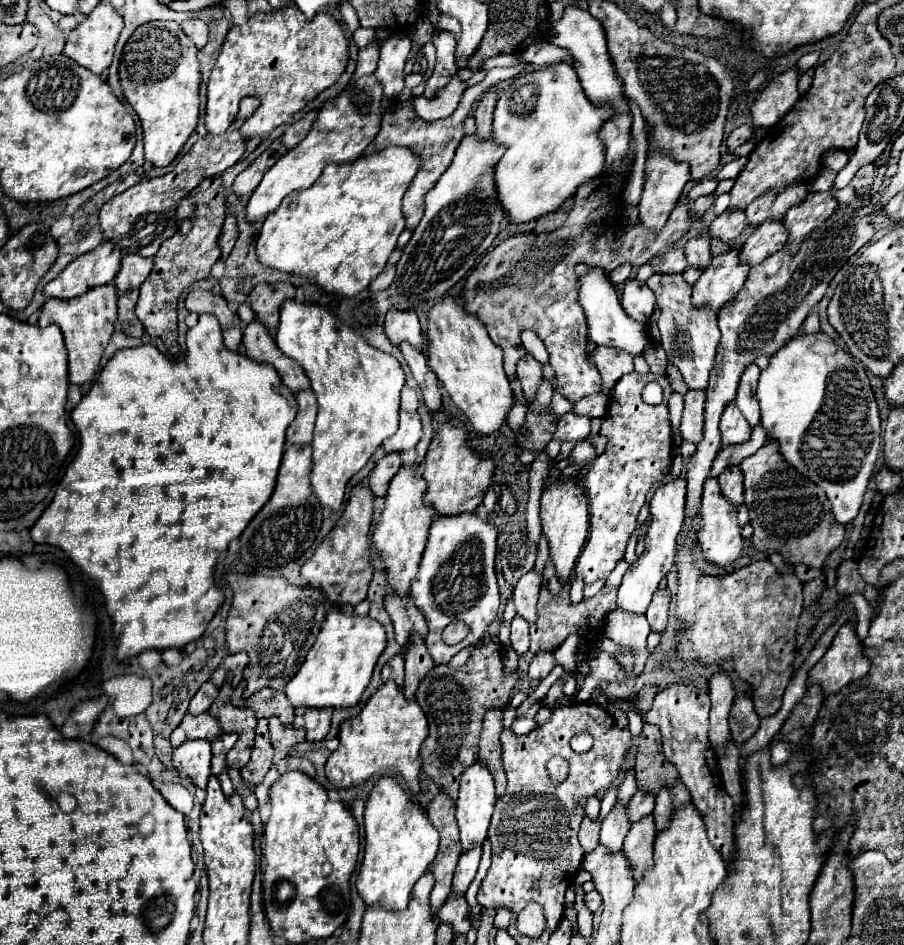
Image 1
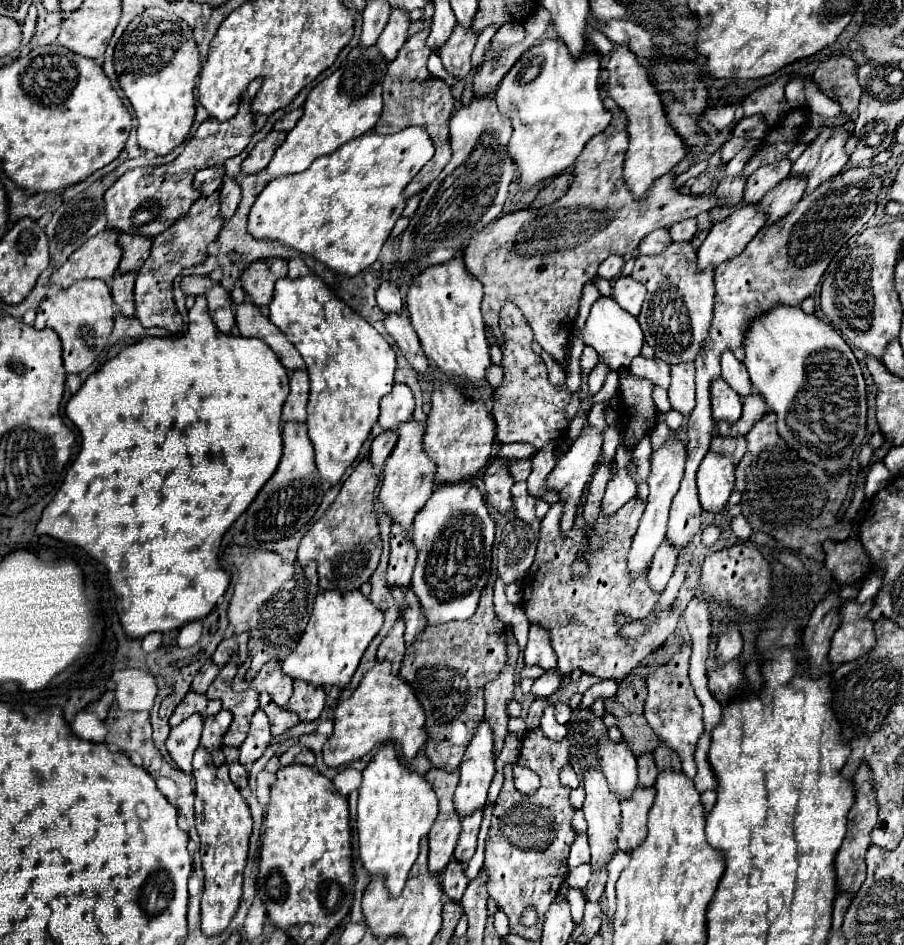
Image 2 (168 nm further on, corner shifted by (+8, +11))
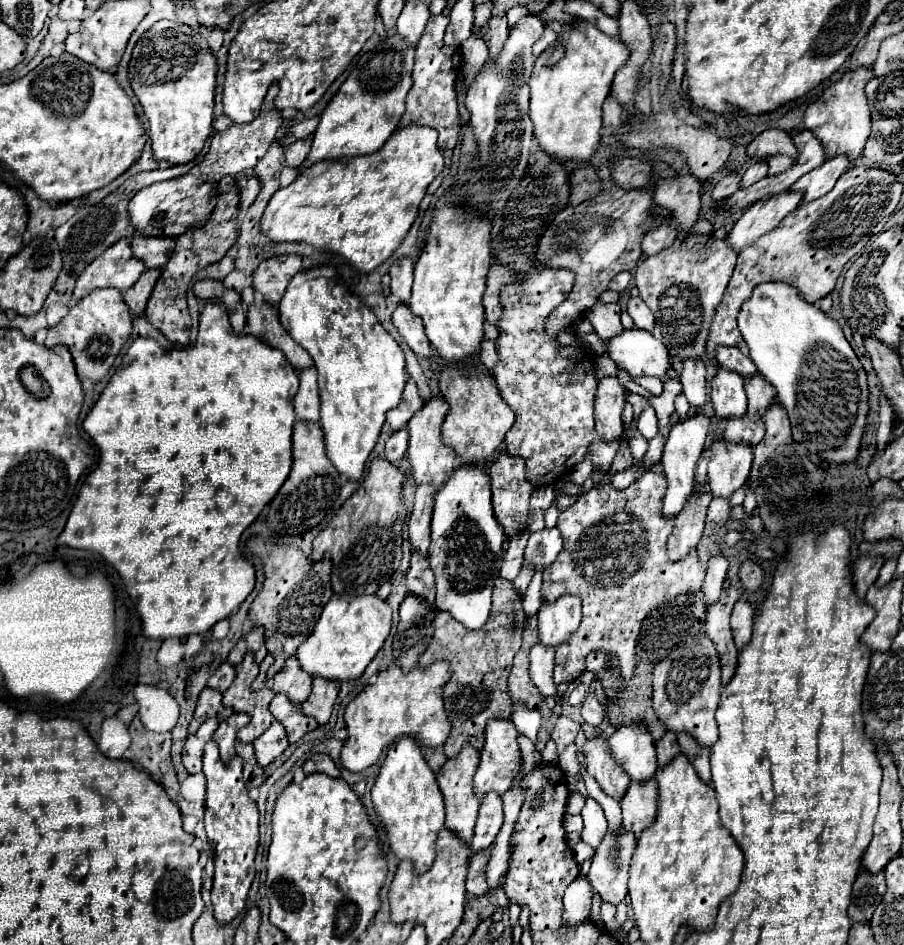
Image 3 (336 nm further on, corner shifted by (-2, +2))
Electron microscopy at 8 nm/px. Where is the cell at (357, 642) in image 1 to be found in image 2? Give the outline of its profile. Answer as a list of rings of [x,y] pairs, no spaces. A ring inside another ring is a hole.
[[[322,591],[312,609],[312,617],[296,649],[282,661],[282,669],[292,679],[304,679],[322,687],[346,687],[360,663],[362,653],[382,627],[382,611],[360,591]]]

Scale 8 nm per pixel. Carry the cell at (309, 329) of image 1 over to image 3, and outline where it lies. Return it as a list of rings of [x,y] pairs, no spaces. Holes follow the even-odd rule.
[[[330,266],[298,272],[290,280],[278,312],[284,330],[304,346],[316,364],[326,454],[340,476],[360,480],[366,460],[378,442],[386,410],[394,408],[402,398],[408,378],[404,352],[380,326],[372,310],[340,284]]]

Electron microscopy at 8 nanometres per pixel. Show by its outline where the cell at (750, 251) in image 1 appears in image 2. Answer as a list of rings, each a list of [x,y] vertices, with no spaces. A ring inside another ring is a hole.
[[[788,175],[774,189],[770,189],[770,193],[766,193],[766,197],[758,203],[758,207],[768,211],[766,223],[774,223],[782,219],[786,213],[790,213],[790,209],[802,199],[804,191],[806,191],[806,175],[800,177]]]

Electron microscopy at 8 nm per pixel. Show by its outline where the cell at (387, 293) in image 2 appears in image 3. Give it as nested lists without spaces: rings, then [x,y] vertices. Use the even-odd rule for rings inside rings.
[[[402,260],[398,264],[394,264],[390,268],[390,276],[392,276],[392,296],[396,300],[400,300],[402,304],[410,302],[410,288],[412,288],[412,268],[414,264],[410,260]]]

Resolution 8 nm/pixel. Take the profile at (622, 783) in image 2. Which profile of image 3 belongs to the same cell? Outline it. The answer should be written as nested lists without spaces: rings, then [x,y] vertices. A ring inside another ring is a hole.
[[[622,726],[610,740],[612,758],[634,782],[648,782],[656,774],[656,748],[644,726]]]

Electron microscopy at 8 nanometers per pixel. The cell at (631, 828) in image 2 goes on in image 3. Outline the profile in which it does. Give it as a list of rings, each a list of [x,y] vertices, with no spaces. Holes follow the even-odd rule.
[[[648,780],[644,784],[632,782],[626,790],[626,796],[620,802],[624,828],[632,830],[634,838],[656,822],[658,816],[658,784],[656,780]]]

